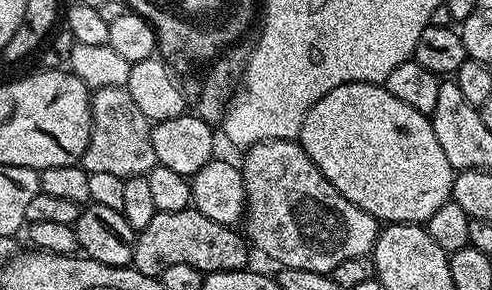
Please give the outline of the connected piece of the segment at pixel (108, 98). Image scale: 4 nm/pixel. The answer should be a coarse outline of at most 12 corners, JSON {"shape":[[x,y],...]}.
{"shape":[[124,86],[94,90],[81,162],[146,176],[151,122]]}

